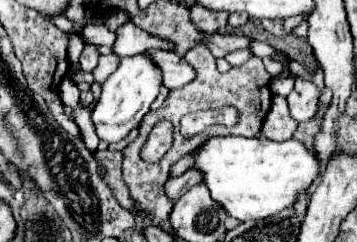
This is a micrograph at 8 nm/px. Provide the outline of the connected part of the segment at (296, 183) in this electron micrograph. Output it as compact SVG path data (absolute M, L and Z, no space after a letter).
M211 137L195 151L193 169L203 173L211 199L237 221L262 220L293 205L299 193L305 193L319 177L321 165L303 143L289 139L283 143L265 137Z

